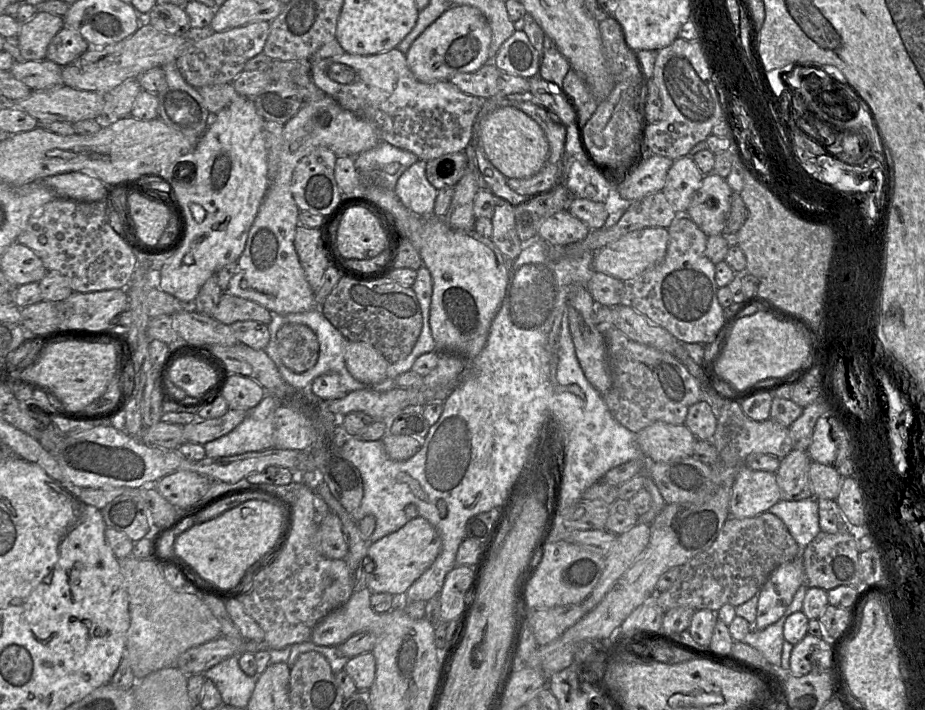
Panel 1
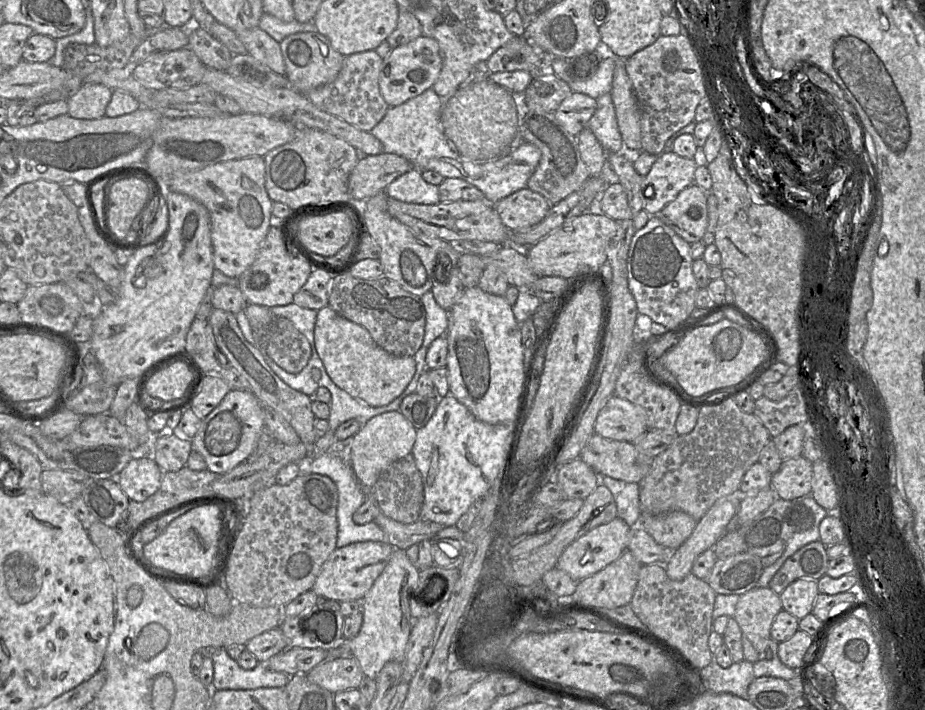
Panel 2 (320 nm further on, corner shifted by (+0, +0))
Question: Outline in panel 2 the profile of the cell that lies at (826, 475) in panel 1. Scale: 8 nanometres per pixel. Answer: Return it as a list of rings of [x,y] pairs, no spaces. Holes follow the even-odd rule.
[[[803,456],[783,460],[780,469],[772,475],[770,487],[777,498],[803,499],[812,492],[813,464]]]

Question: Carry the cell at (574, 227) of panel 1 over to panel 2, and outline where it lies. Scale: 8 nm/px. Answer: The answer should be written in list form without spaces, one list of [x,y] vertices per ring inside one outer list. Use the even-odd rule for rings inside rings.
[[[528,187],[499,200],[494,205],[502,223],[510,230],[522,229],[539,223],[551,204]]]

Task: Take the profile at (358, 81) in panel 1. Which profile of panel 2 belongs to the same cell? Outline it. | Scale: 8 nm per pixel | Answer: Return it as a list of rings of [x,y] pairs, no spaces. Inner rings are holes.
[[[318,31],[294,33],[279,44],[285,63],[285,75],[291,87],[301,94],[307,94],[312,89],[333,81],[342,68],[345,56],[336,51],[330,40]]]

